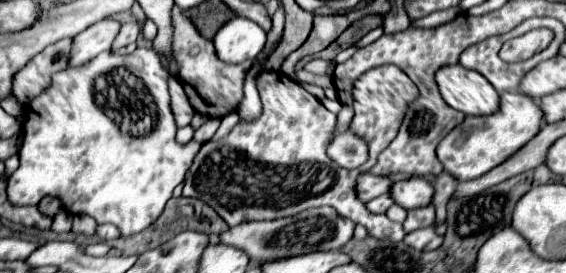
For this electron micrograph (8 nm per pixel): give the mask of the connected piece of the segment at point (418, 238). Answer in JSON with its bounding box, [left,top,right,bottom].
[404,226,442,250]

